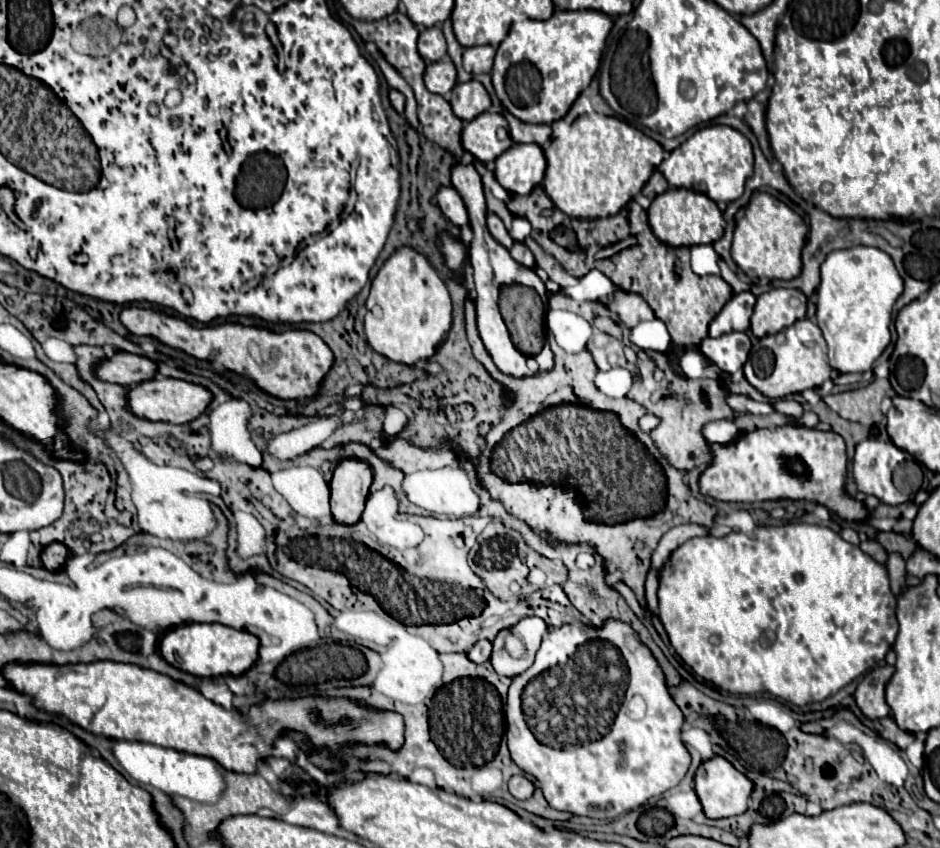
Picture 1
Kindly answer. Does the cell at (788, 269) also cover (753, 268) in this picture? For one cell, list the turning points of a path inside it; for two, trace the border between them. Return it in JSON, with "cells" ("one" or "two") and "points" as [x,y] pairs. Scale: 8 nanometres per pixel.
{"cells":"one","points":[[770,267]]}

